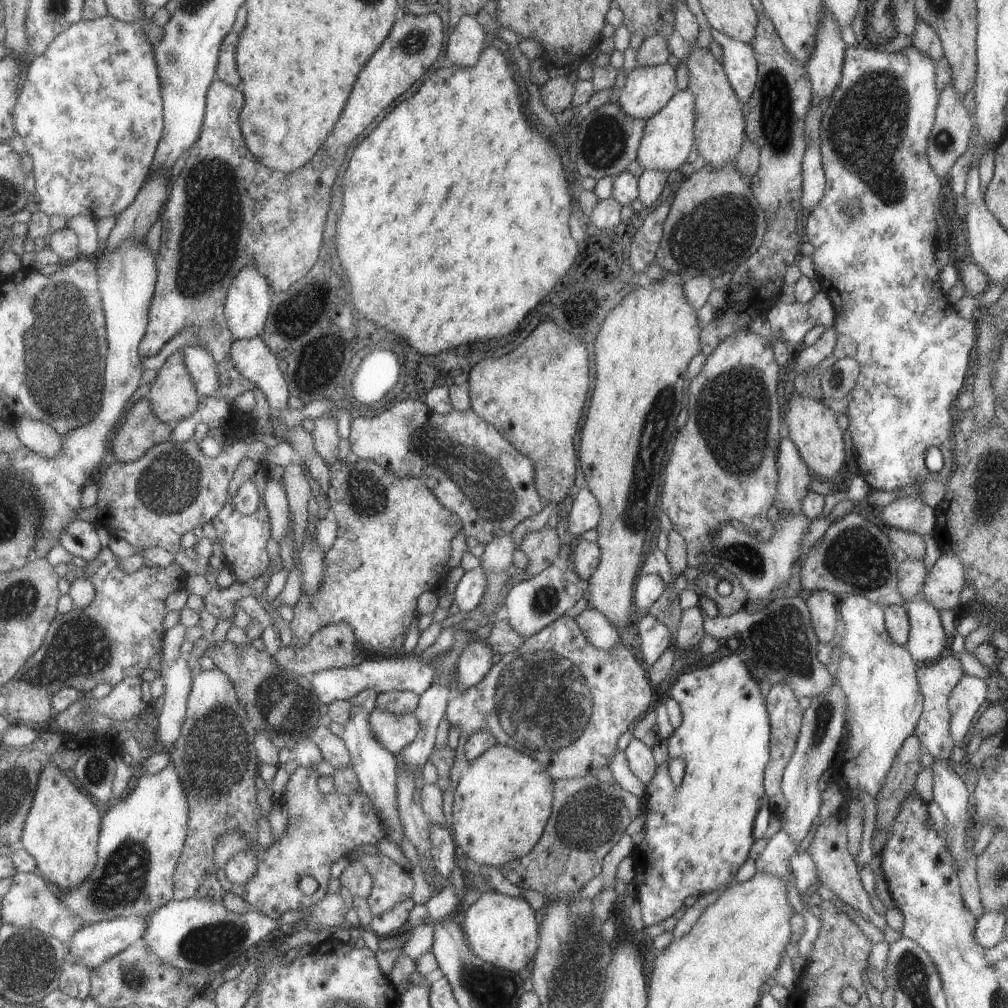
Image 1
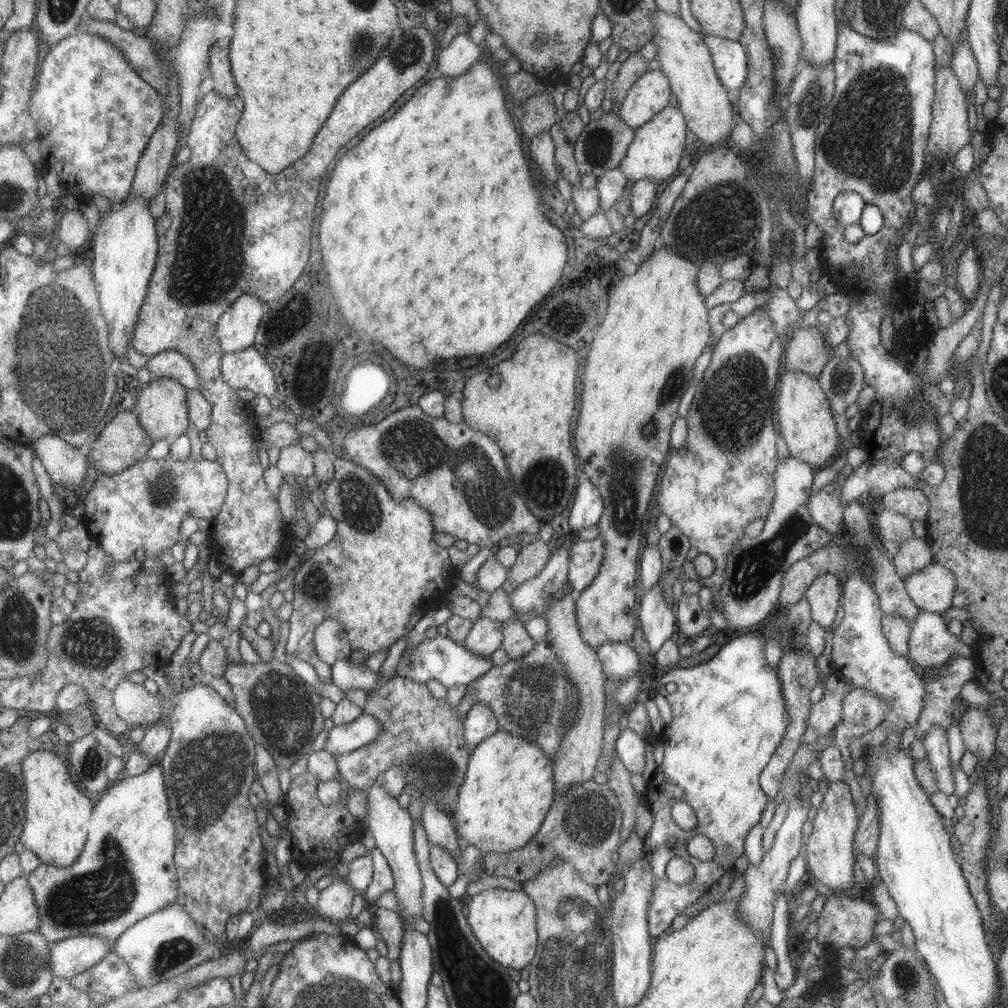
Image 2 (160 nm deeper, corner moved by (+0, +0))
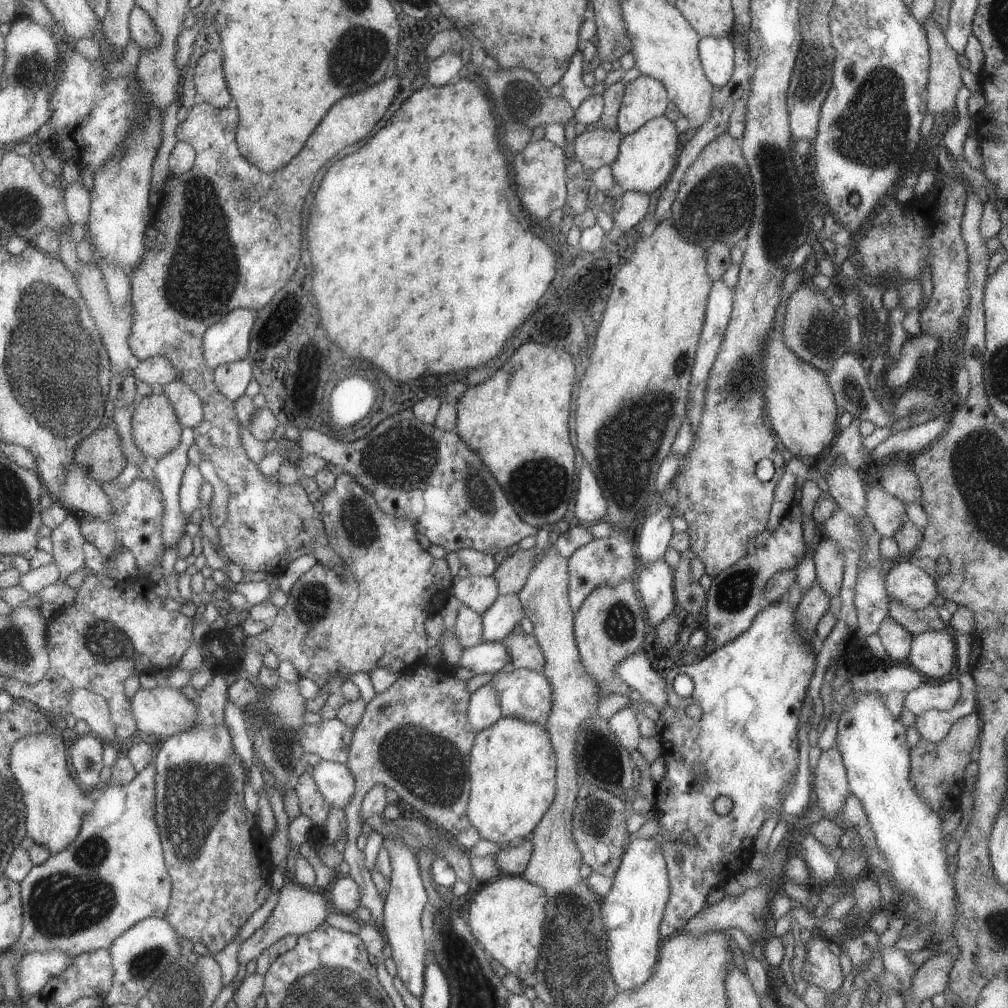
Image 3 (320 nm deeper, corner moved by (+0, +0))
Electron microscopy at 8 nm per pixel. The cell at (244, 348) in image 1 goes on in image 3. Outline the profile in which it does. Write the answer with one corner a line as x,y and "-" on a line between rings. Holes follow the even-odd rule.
247,359
220,364
212,370
213,382
219,394
230,401
237,400
244,394
251,380
251,367

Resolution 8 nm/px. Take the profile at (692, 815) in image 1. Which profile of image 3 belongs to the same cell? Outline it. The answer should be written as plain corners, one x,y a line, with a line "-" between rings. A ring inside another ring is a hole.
785,596
785,599
779,599
775,602
765,604
765,607
759,609
759,612
753,617
751,626
745,632
742,632
739,636
736,636
731,642
724,644
713,650
711,654
705,656
702,660
690,665
682,665
667,670
665,676
665,682
667,685
667,700
668,705
676,710
676,717
674,721
668,725
665,725
659,733
660,735
660,754
664,758
664,765
666,766
665,774
660,781
656,784
656,804
653,805
655,812
655,820
659,825
659,831
655,832
653,838
658,842
659,850
662,852
666,862
666,869
668,872
670,895
669,900
666,902
663,916
659,925
659,934
662,940
670,937
671,935
678,934
681,932
683,926
687,920
689,920
694,914
697,914
703,909
705,902
705,896
711,888
722,887
726,881
733,878
737,872
747,868
749,861
754,854
753,841
755,834
761,824
773,814
782,812
782,802
784,798
781,796
783,786
789,783
789,778
797,772
797,756
798,756
798,742
797,742
797,730
798,730
798,718
800,717
800,710
804,705
804,697
806,696
806,690
810,685
811,675
815,668
816,663
816,652
812,647
812,644
804,639
800,632
795,628
796,626
796,606
793,607
789,603
789,599
-
677,674
686,674
693,682
693,690
691,694
686,697
681,697
672,691
673,678
-
689,704
698,704
701,707
701,718
695,720
687,716
684,712
684,708
-
695,763
701,763
705,768
705,782
697,782
691,774
690,768
-
718,796
727,796
732,802
732,808
728,814
719,815
715,813
713,809
713,800
-
683,830
690,830
696,839
696,844
692,848
687,848
680,841
681,832
-
679,851
683,857
683,861
680,862
679,866
675,863
675,853

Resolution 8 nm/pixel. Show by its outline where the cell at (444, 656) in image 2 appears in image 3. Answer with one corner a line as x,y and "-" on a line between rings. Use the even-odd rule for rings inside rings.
482,640
475,646
461,650
457,666
468,668
475,674
498,673
509,660
507,649
501,641

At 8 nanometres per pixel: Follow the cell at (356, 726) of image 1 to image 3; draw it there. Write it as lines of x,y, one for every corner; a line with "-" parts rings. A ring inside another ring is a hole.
392,835
385,838
383,848
387,851
392,866
390,886
384,900
382,914
382,931
386,942
392,948
392,959
396,964
396,976
404,987
418,999
423,992
423,955
429,948
421,937
421,924
419,916
427,902
423,889
414,852
405,846
402,840

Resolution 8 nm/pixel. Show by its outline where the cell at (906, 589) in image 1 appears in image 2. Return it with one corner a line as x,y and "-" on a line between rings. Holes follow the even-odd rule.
913,535
905,539
899,545
899,549
891,555
895,572
899,578
910,575
910,572
920,569
932,561
932,554
925,538
918,538

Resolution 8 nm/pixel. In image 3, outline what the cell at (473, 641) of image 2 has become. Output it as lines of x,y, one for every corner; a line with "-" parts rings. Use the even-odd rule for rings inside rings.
497,595
491,606
482,612
482,640
501,641
507,637
513,626
519,624
524,610
518,595

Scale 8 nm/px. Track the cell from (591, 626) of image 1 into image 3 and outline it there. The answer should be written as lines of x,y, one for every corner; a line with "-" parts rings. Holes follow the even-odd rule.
637,651
617,663
616,673
630,689
640,694
644,702
655,706
659,716
654,723
660,732
667,725
663,722
661,710
668,705
667,685
660,672
653,669
643,652

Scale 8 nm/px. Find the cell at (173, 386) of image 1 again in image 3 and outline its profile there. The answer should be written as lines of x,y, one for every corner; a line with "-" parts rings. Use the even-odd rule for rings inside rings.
163,394
144,396
131,411
130,419
132,443
143,456
152,457
157,462
179,444
182,427

